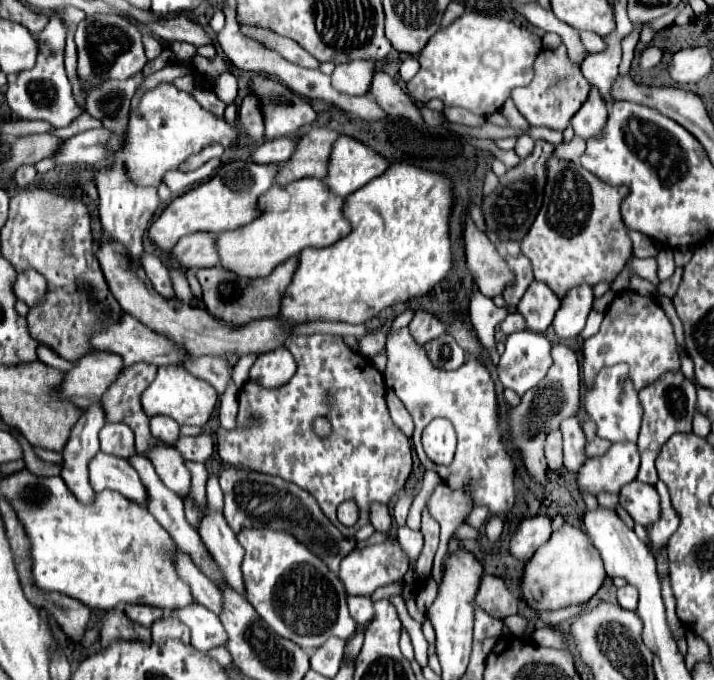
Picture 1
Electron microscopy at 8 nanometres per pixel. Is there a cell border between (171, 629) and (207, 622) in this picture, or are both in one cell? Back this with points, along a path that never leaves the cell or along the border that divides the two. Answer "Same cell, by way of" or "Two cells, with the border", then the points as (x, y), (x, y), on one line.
Two cells, with the border (166, 613), (169, 617), (179, 620), (182, 624), (185, 624), (190, 629), (191, 645)

